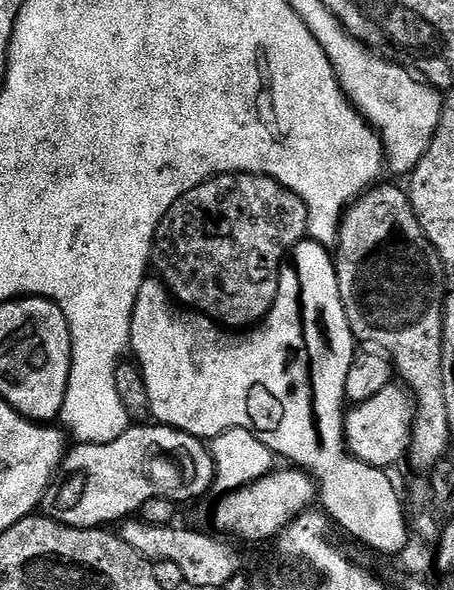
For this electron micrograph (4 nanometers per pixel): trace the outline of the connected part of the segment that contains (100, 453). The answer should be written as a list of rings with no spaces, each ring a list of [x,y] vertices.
[[[131,425],[127,431],[120,437],[116,437],[116,441],[108,441],[107,443],[78,443],[71,446],[66,454],[62,457],[62,463],[54,473],[53,479],[50,480],[46,496],[42,499],[41,510],[49,519],[56,520],[57,523],[63,523],[69,527],[101,527],[105,528],[108,523],[121,524],[123,521],[129,520],[131,517],[137,516],[139,509],[148,501],[153,499],[166,499],[169,503],[185,505],[193,499],[198,499],[206,490],[215,486],[215,466],[214,459],[211,455],[211,448],[207,446],[203,440],[196,435],[189,435],[187,431],[178,431],[174,427],[165,425],[153,425],[154,427],[142,427],[146,425]]]

